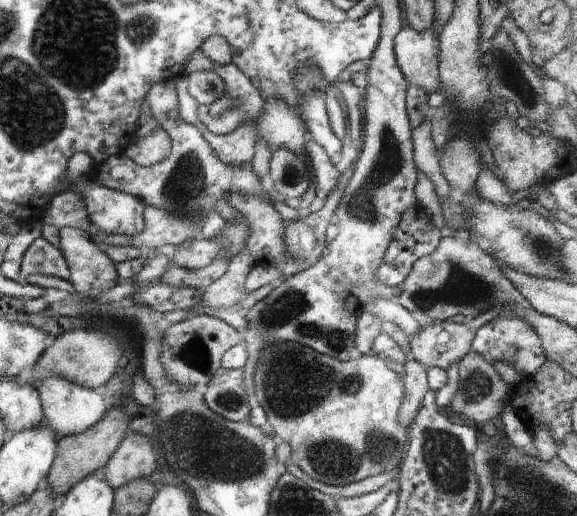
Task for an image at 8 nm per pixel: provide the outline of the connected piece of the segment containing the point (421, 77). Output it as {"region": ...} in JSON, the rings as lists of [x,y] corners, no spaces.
{"region":[[[404,27],[395,38],[395,50],[400,67],[412,85],[430,94],[441,90],[439,79],[439,39],[427,29],[418,31]]]}

